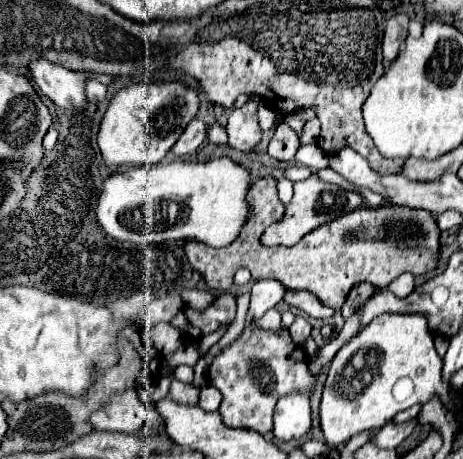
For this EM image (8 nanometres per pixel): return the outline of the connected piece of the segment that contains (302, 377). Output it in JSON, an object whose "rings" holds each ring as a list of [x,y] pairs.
{"rings":[[[246,327],[242,335],[214,357],[208,371],[208,383],[222,393],[220,415],[226,427],[246,427],[262,435],[272,433],[272,415],[280,397],[290,393],[304,393],[312,397],[316,389],[316,375],[308,369],[308,355],[304,347],[292,343],[286,327],[282,333]]]}

